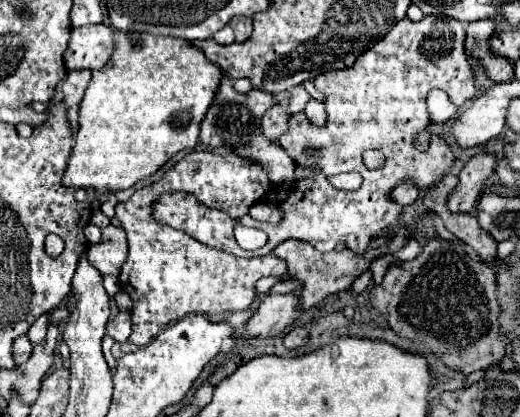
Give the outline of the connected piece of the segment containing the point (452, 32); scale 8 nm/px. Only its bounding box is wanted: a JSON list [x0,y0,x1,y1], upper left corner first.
[153,16,475,256]

